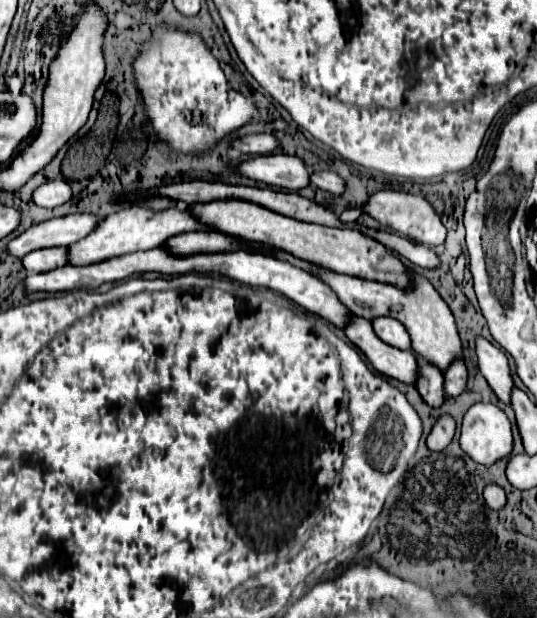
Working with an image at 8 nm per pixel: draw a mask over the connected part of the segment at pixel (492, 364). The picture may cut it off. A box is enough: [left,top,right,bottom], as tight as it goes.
[476,338,514,404]

